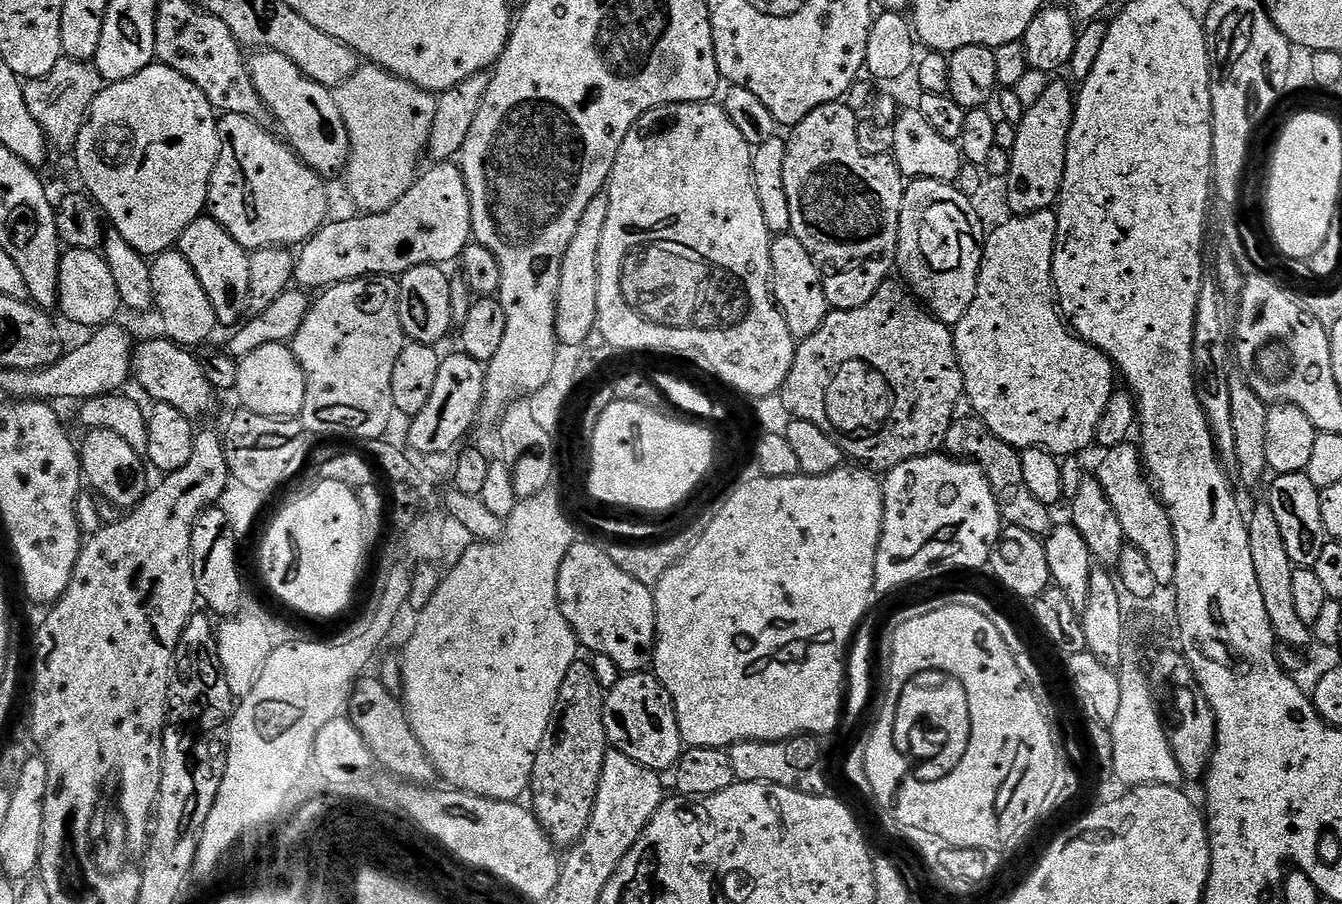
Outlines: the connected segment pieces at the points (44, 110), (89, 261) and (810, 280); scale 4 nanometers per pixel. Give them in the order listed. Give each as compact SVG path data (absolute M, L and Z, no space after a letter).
M62 58L54 70L50 70L50 74L25 80L23 85L26 106L34 122L38 122L38 126L42 126L47 134L49 145L53 149L72 150L78 142L78 134L82 134L82 126L88 121L88 111L92 108L94 98L98 98L98 94L106 87L106 81L101 78L95 63Z
M67 249L60 258L58 288L59 311L64 311L64 316L70 323L81 324L82 327L88 328L87 330L113 323L117 319L116 311L121 311L118 282L114 282L114 274L110 274L110 266L100 252Z
M780 234L775 237L770 246L772 255L772 298L785 316L786 325L789 326L797 341L804 340L810 334L816 333L824 324L830 311L825 288L821 282L821 272L816 263L798 242L798 238L791 234Z

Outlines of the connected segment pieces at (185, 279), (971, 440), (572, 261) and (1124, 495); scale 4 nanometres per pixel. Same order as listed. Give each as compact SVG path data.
M179 250L160 253L151 261L150 282L152 283L152 302L155 311L160 311L160 320L164 323L163 335L181 348L195 349L195 344L204 344L218 328L214 306L210 306L210 298L206 298L206 290L202 290L202 282L198 282L198 274L194 274L194 266L186 262Z
M979 417L953 420L950 430L947 431L944 450L954 458L967 459L980 465L990 482L995 501L998 502L1000 517L1009 527L1026 530L1027 533L1038 537L1047 535L1053 529L1054 521L1052 522L1049 505L1039 502L1027 489L1023 479L1020 452L1002 442Z
M607 194L595 196L590 202L590 206L586 206L586 211L582 214L582 218L578 222L578 230L574 234L574 238L570 241L570 246L566 250L566 258L562 258L562 282L558 284L558 306L556 307L556 339L561 345L580 344L587 345L588 335L597 331L596 327L596 311L598 310L598 246L602 242L602 229L606 226L606 217L610 214L610 198Z
M1132 442L1119 444L1107 449L1103 455L1100 465L1094 469L1094 475L1098 482L1102 482L1102 490L1106 490L1106 498L1110 498L1110 506L1114 506L1114 514L1118 514L1118 522L1122 522L1125 541L1146 556L1150 570L1154 572L1160 586L1175 585L1174 530L1167 508L1156 495L1151 483L1145 479L1146 472L1142 467L1139 447Z

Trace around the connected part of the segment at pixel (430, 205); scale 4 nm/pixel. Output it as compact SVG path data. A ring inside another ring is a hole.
M436 162L428 173L417 175L416 181L390 210L356 214L352 219L326 222L297 253L295 283L306 290L323 290L344 281L364 279L367 276L399 277L414 266L445 265L457 261L472 240L472 207L466 190L464 171L456 162Z

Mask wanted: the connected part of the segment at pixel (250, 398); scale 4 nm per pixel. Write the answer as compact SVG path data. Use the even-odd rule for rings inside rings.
M288 344L258 346L254 354L246 354L235 367L236 392L244 403L243 411L279 420L299 417L306 402L306 374Z

